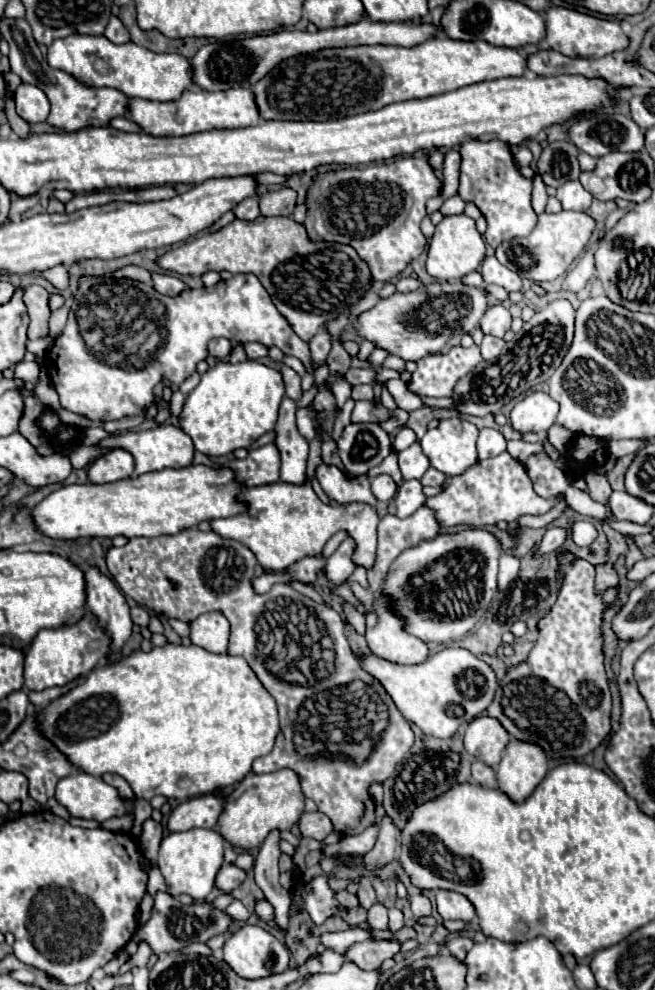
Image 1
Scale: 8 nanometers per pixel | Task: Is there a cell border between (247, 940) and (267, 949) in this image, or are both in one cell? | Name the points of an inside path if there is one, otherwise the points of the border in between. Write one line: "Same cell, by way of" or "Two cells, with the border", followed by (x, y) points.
Same cell, by way of (257, 946)

